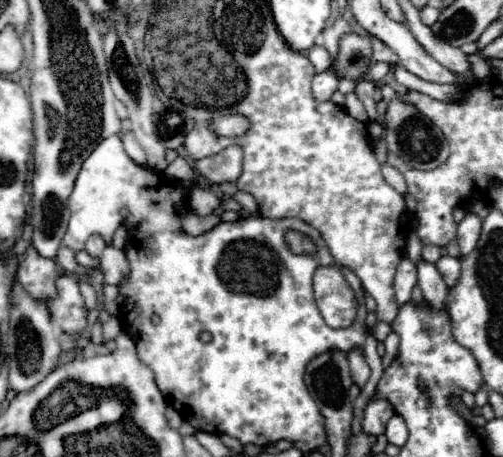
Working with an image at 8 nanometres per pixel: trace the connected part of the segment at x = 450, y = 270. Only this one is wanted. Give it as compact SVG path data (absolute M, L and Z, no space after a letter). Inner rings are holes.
M443 256L437 260L437 268L439 268L439 272L441 272L441 276L449 288L453 284L457 284L457 280L461 278L461 260L459 258Z

